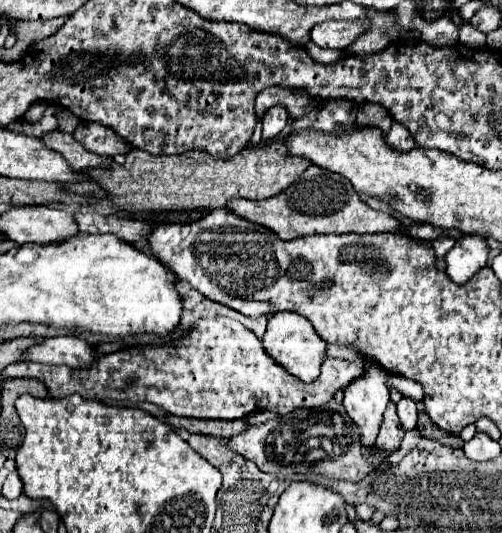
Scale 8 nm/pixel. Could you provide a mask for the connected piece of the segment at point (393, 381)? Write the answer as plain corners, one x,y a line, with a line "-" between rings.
391,374
390,377
388,377
386,385
388,389
394,387
398,389
403,396
410,397
415,401
421,401
423,399
424,393
422,385
401,375

